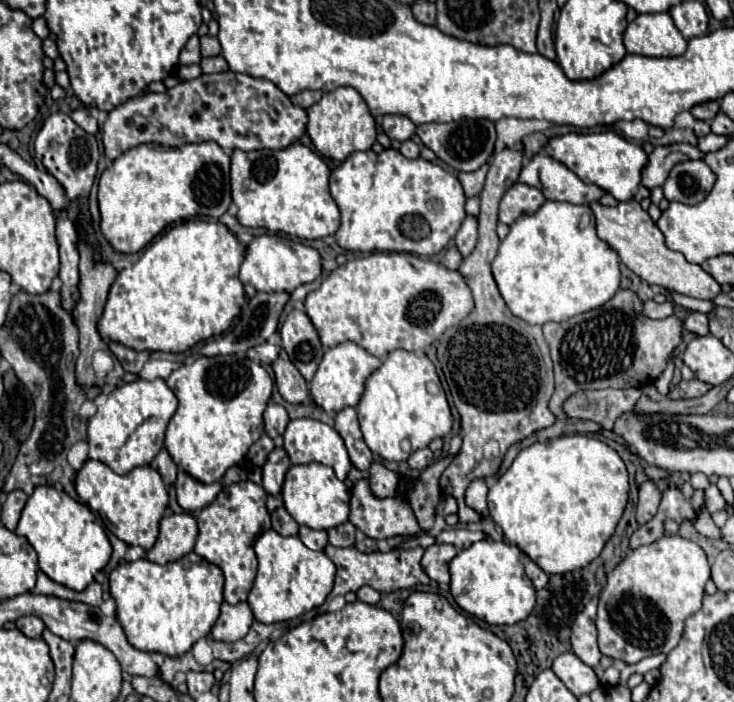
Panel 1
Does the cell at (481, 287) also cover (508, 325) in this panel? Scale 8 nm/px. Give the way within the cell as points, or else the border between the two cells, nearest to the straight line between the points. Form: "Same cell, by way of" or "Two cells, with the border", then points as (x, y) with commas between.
Same cell, by way of (490, 306)

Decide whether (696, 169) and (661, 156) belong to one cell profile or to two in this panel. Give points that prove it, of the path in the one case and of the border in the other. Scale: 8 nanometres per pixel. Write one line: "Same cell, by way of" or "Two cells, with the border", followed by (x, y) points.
Two cells, with the border (662, 187), (665, 180), (669, 177), (669, 172), (677, 164), (688, 162), (689, 160), (704, 160)

